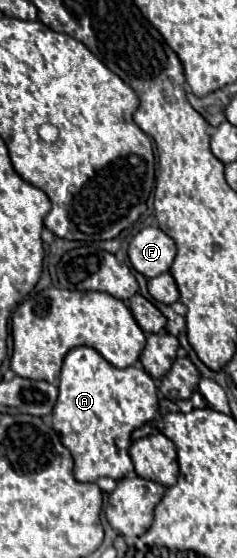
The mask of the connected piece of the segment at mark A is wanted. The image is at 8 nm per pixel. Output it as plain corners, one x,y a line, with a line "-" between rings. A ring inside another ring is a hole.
75,347
65,355
59,397
53,407
53,429
75,461
75,479
89,483
99,477
123,479
133,471
127,453
131,433
157,413
159,399
151,375
141,367
117,369
93,347

